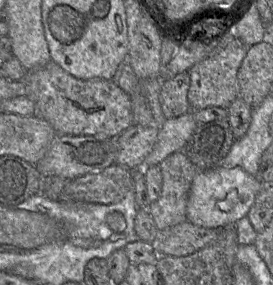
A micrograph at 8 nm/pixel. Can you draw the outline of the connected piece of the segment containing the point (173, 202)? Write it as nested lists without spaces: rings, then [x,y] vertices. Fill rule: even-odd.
[[[176,151],[159,164],[162,174],[160,196],[146,208],[159,231],[187,221],[186,207],[197,167],[183,151]]]

